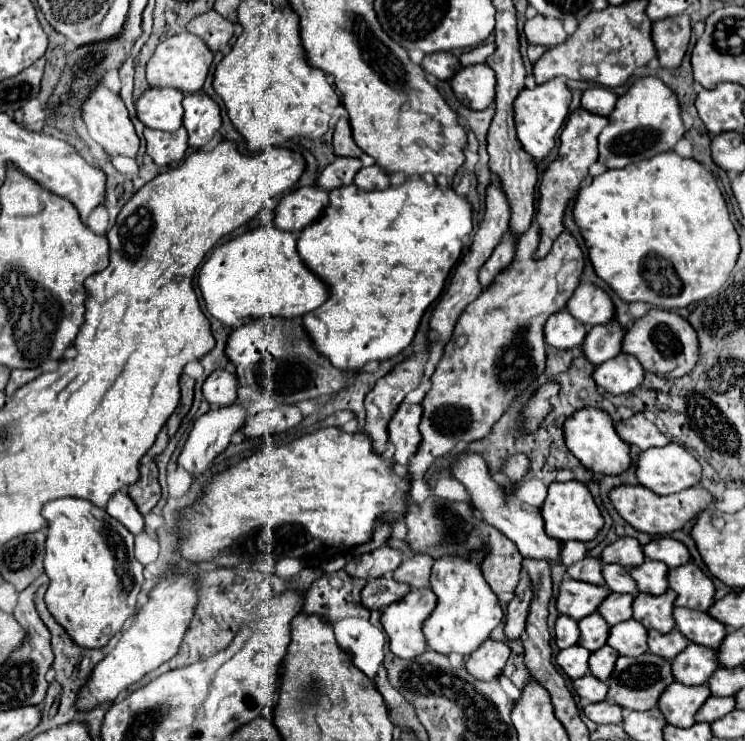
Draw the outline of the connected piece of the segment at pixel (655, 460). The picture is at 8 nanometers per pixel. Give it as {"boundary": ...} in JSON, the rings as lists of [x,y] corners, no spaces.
{"boundary":[[[667,443],[665,447],[651,447],[647,451],[641,451],[635,477],[639,485],[651,489],[657,495],[671,495],[671,493],[679,493],[683,489],[697,485],[701,479],[701,465],[685,447],[677,443]]]}

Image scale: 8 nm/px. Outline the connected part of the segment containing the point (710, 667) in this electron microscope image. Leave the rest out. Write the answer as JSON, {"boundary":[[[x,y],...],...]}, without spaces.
{"boundary":[[[689,643],[671,661],[671,671],[675,671],[675,681],[683,685],[705,685],[717,667],[719,663],[715,649],[707,649],[697,643]]]}

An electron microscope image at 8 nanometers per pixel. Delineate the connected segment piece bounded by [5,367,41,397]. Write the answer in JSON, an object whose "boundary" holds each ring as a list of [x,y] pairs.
{"boundary":[[[35,367],[35,369],[13,369],[13,371],[11,371],[11,377],[9,377],[9,383],[7,383],[7,387],[5,387],[5,395],[11,397],[21,385],[33,381],[39,373],[41,373],[39,367]]]}

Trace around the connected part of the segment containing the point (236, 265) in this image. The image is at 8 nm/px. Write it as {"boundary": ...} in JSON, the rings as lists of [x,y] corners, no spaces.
{"boundary":[[[275,225],[257,227],[219,245],[201,267],[199,289],[207,311],[229,327],[241,327],[265,315],[301,317],[323,305],[329,297],[327,285],[299,257],[297,237]]]}

